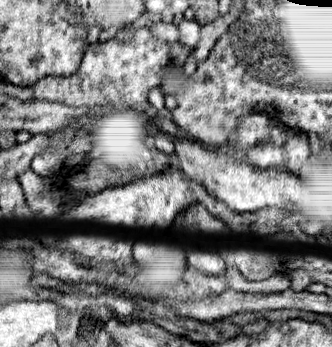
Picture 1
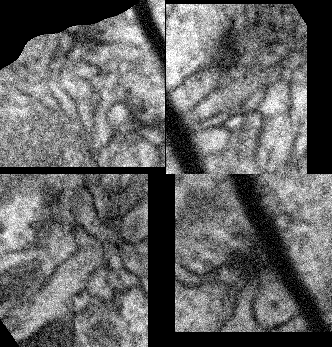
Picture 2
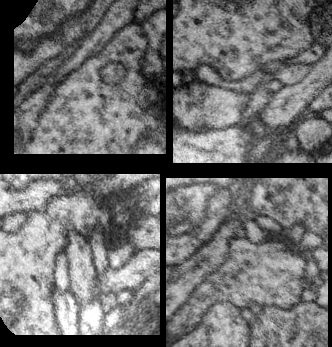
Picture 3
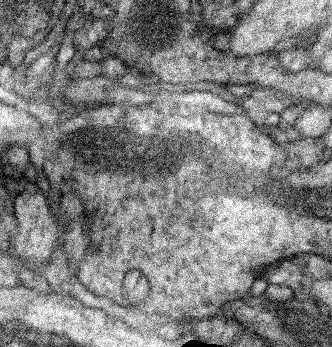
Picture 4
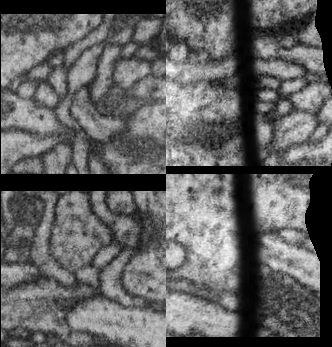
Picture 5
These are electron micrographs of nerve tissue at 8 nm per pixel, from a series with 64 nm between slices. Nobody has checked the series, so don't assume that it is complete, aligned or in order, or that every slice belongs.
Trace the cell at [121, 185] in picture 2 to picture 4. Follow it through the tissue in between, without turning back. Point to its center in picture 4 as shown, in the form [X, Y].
[86, 70]

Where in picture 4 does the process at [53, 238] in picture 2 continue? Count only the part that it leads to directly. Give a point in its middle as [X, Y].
[5, 78]

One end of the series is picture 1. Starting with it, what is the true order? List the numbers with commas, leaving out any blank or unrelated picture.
1, 3, 2, 5, 4

